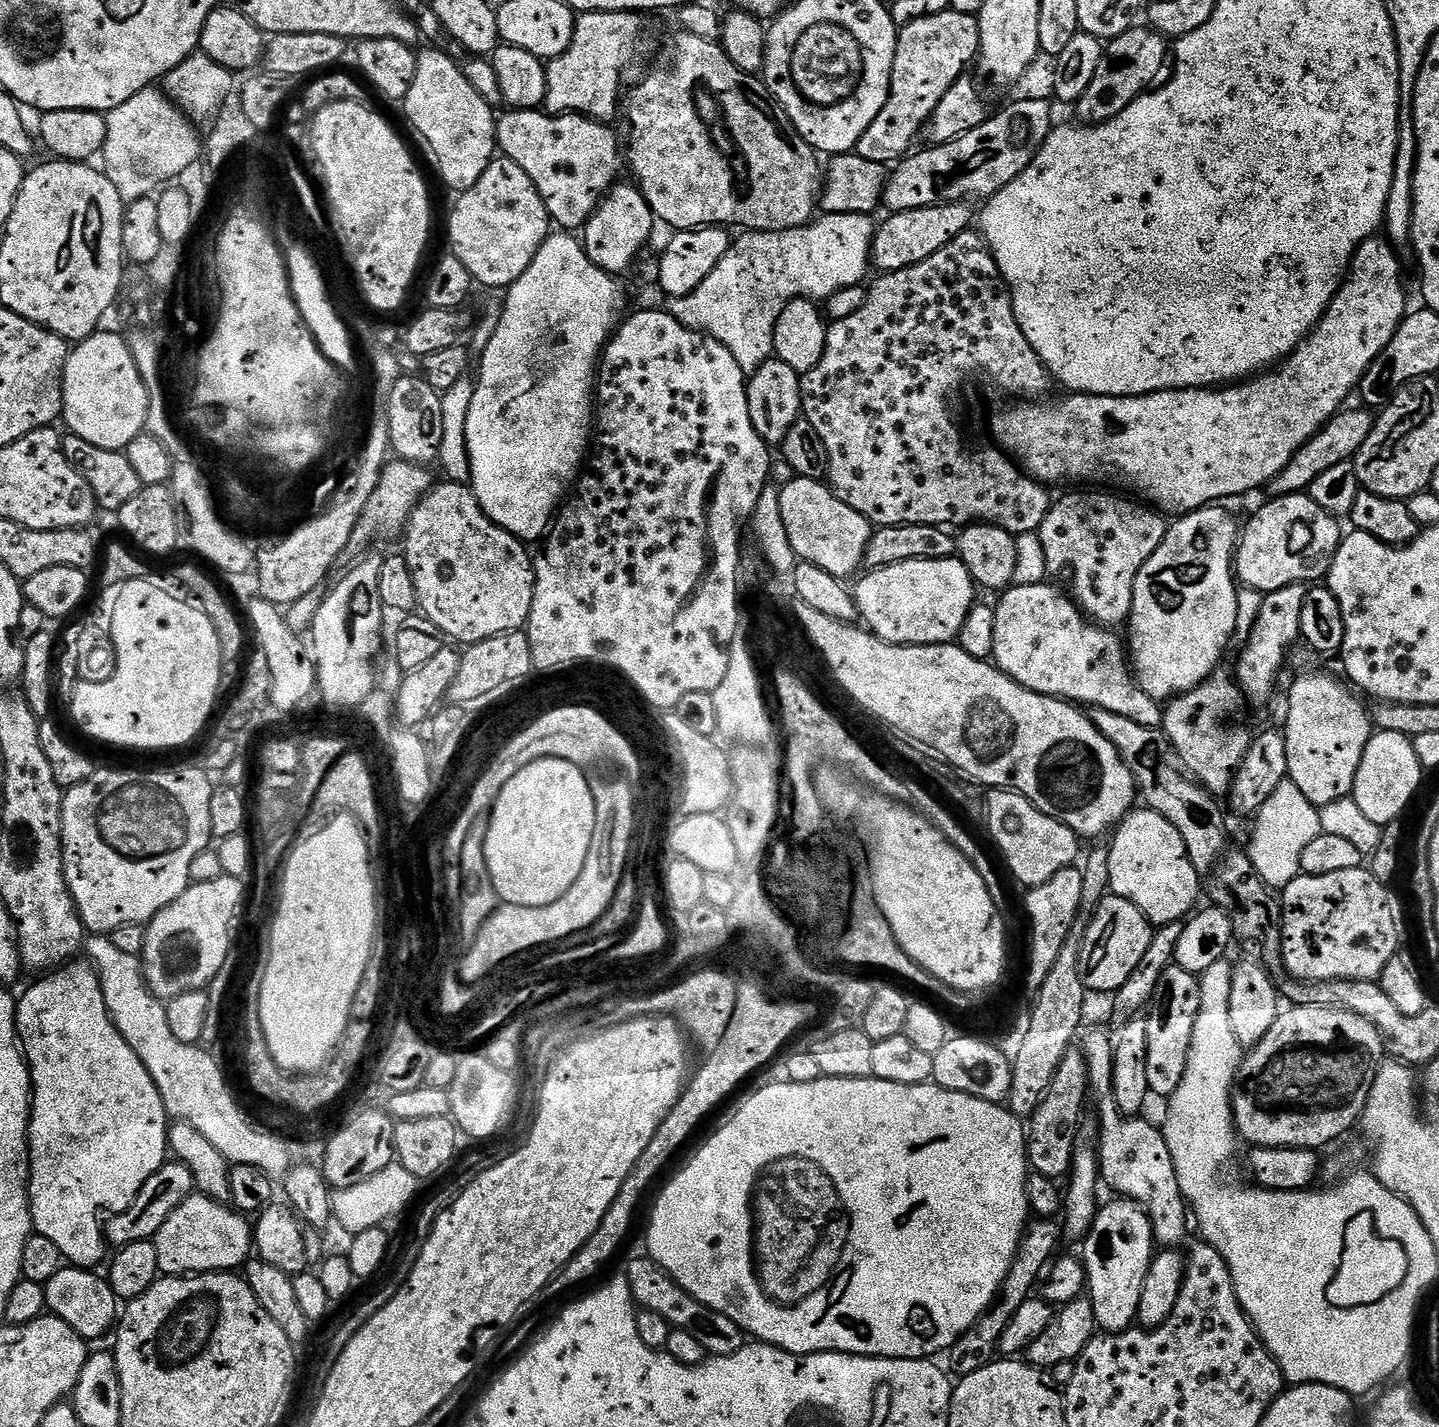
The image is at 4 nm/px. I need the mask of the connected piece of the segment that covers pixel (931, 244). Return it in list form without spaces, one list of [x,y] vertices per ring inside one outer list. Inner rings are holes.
[[[967,203],[935,204],[909,212],[893,212],[887,218],[879,221],[872,238],[871,267],[877,273],[897,272],[903,268],[914,266],[930,254],[938,254],[946,242],[958,238],[958,234],[969,231],[974,220],[974,212],[971,212]],[[877,268],[877,269],[876,269]]]

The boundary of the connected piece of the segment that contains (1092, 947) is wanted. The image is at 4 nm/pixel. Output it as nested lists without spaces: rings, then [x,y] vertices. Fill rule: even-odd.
[[[1105,895],[1084,935],[1080,951],[1080,977],[1089,993],[1114,994],[1134,974],[1134,966],[1146,954],[1146,946],[1152,941],[1153,925],[1130,902],[1121,896]]]

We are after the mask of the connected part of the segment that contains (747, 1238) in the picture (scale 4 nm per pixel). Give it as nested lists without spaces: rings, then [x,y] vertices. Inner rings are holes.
[[[821,1078],[805,1084],[768,1084],[760,1088],[696,1153],[692,1161],[665,1186],[652,1208],[652,1221],[648,1224],[648,1252],[647,1255],[655,1260],[669,1276],[674,1278],[686,1294],[702,1302],[707,1308],[718,1310],[718,1314],[726,1314],[726,1318],[738,1322],[740,1329],[753,1341],[769,1344],[775,1348],[786,1350],[790,1354],[809,1356],[815,1352],[845,1352],[851,1356],[875,1356],[881,1360],[927,1360],[936,1358],[936,1355],[947,1353],[974,1326],[974,1322],[990,1306],[990,1302],[998,1294],[1002,1282],[1007,1278],[1010,1266],[1024,1239],[1024,1230],[1030,1223],[1030,1209],[1026,1198],[1026,1182],[1030,1165],[1028,1163],[1028,1136],[1026,1124],[1021,1117],[1016,1116],[1004,1104],[986,1102],[982,1098],[974,1098],[970,1094],[958,1094],[945,1088],[939,1088],[934,1083],[926,1084],[899,1084],[869,1078],[867,1080],[843,1080],[842,1078]]]

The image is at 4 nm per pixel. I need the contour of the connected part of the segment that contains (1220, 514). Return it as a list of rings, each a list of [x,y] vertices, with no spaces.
[[[1209,506],[1200,508],[1197,512],[1181,515],[1177,519],[1180,521],[1177,524],[1173,523],[1169,527],[1167,534],[1164,535],[1164,541],[1158,546],[1158,550],[1154,550],[1154,554],[1150,554],[1146,566],[1142,566],[1142,570],[1134,582],[1132,612],[1126,621],[1126,629],[1128,628],[1126,648],[1130,653],[1130,667],[1132,675],[1136,677],[1136,685],[1142,690],[1146,690],[1146,694],[1150,694],[1150,698],[1161,702],[1167,702],[1181,696],[1183,692],[1188,692],[1191,688],[1197,688],[1203,680],[1208,679],[1213,672],[1221,667],[1220,659],[1224,656],[1224,647],[1231,642],[1232,635],[1236,632],[1236,623],[1240,620],[1240,596],[1236,593],[1238,581],[1234,575],[1234,553],[1238,543],[1238,524],[1236,528],[1235,518],[1226,509],[1220,507],[1224,506]]]

